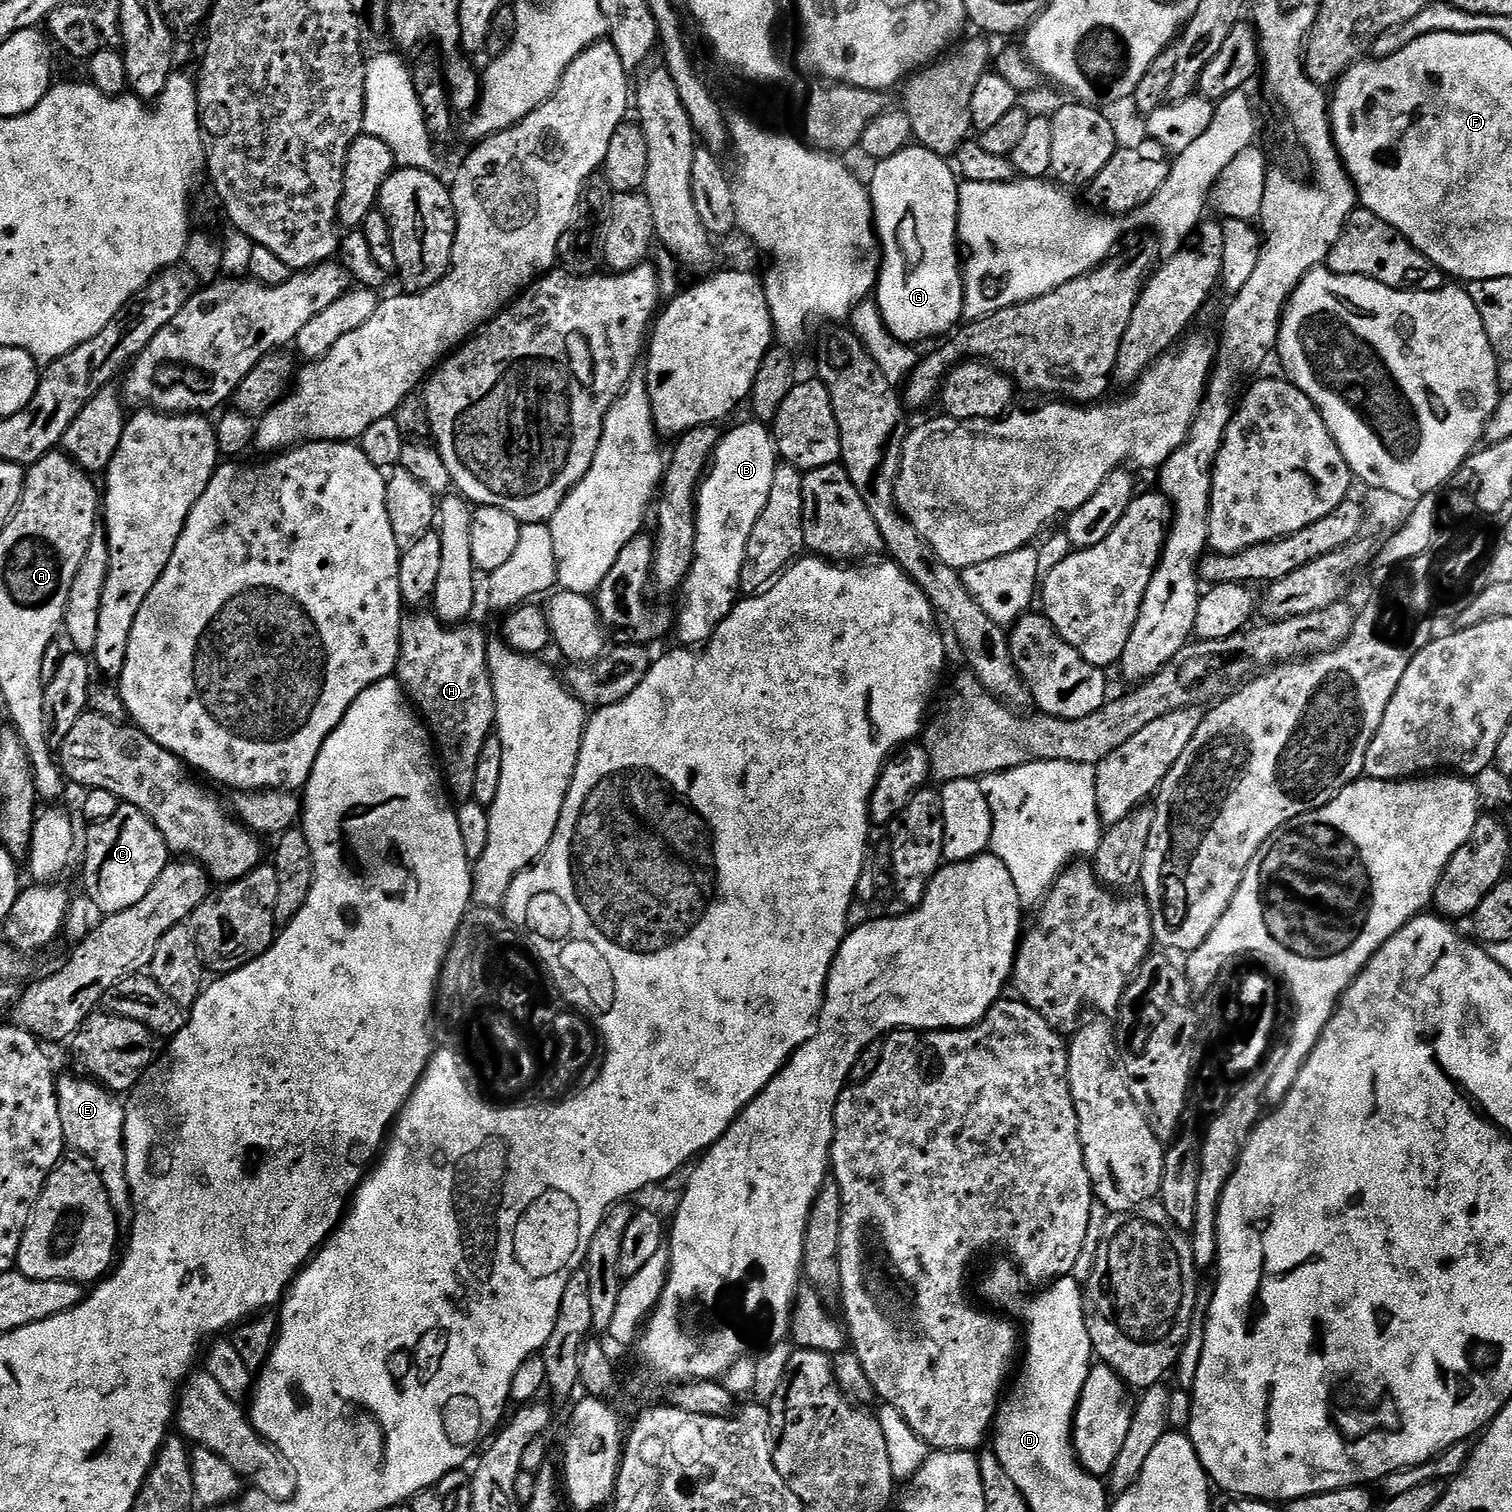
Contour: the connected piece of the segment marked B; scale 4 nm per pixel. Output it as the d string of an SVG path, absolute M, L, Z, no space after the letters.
M751 423L740 424L721 435L716 453L705 471L704 479L700 481L700 491L696 494L696 557L692 560L688 579L684 581L684 605L680 608L680 616L678 612L674 620L675 635L680 635L679 643L684 646L700 646L711 640L716 628L736 604L742 562L746 558L746 542L750 542L750 530L754 530L754 522L758 522L758 514L762 514L766 498L770 498L770 486L774 482L774 470L778 463L774 436L763 423Z

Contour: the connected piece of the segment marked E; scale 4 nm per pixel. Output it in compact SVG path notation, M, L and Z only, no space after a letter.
M60 1076L56 1082L56 1097L60 1103L60 1117L65 1141L94 1162L102 1174L112 1208L121 1221L131 1221L132 1187L128 1185L126 1154L124 1153L125 1105L119 1095L113 1094L95 1079L79 1080L76 1076Z

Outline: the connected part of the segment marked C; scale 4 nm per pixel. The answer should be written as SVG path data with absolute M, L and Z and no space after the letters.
M121 803L113 816L96 820L89 828L92 829L88 832L88 849L84 852L84 888L88 891L85 892L87 899L92 900L102 914L121 912L134 906L134 902L142 902L142 898L146 898L146 890L158 882L158 874L162 874L164 867L170 863L166 842L152 819L134 805Z

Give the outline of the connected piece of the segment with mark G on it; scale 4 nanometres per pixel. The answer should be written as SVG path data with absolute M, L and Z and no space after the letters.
M909 146L890 158L879 161L875 165L870 179L870 195L872 198L872 210L874 213L874 227L876 237L880 240L880 255L882 257L882 271L879 281L874 289L874 299L877 308L880 309L882 318L886 322L886 330L894 334L904 344L915 345L916 340L928 340L931 336L943 337L951 333L961 323L964 314L964 278L962 275L962 252L958 247L958 206L960 205L960 184L953 165L945 157L934 154L923 146Z

